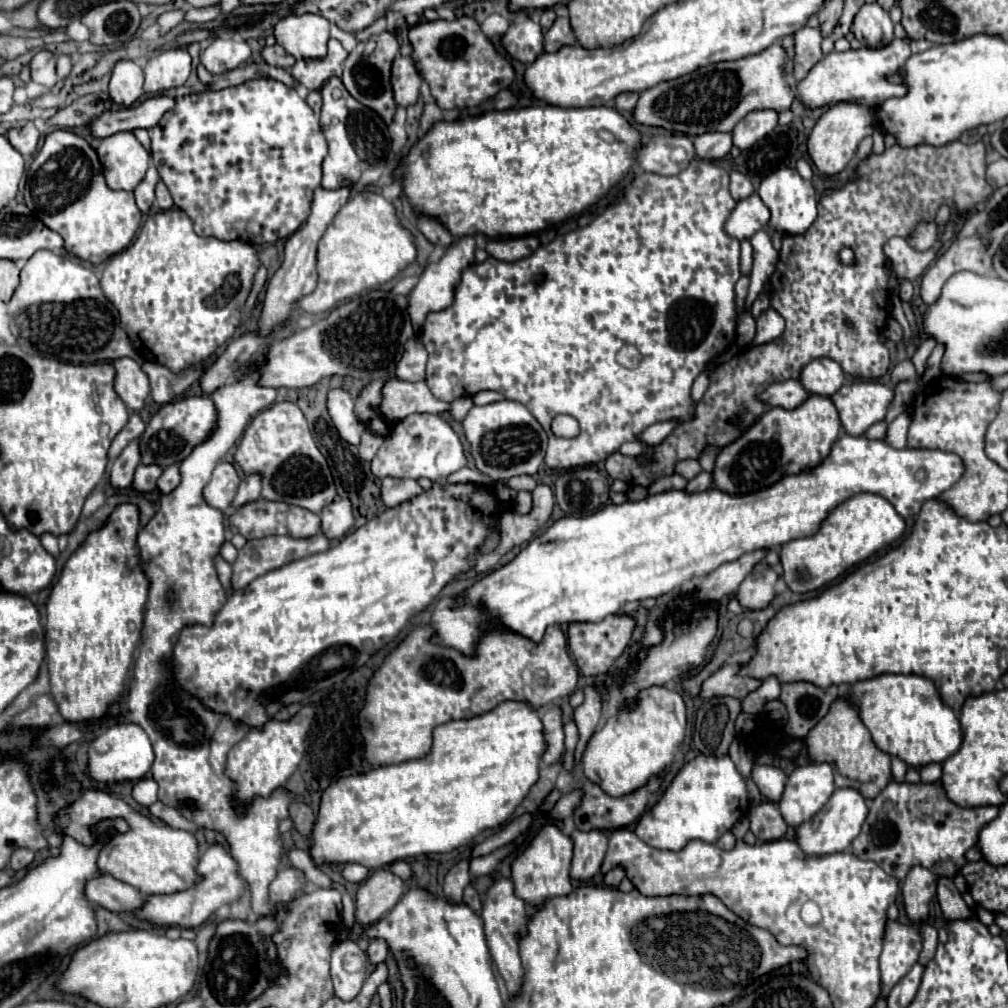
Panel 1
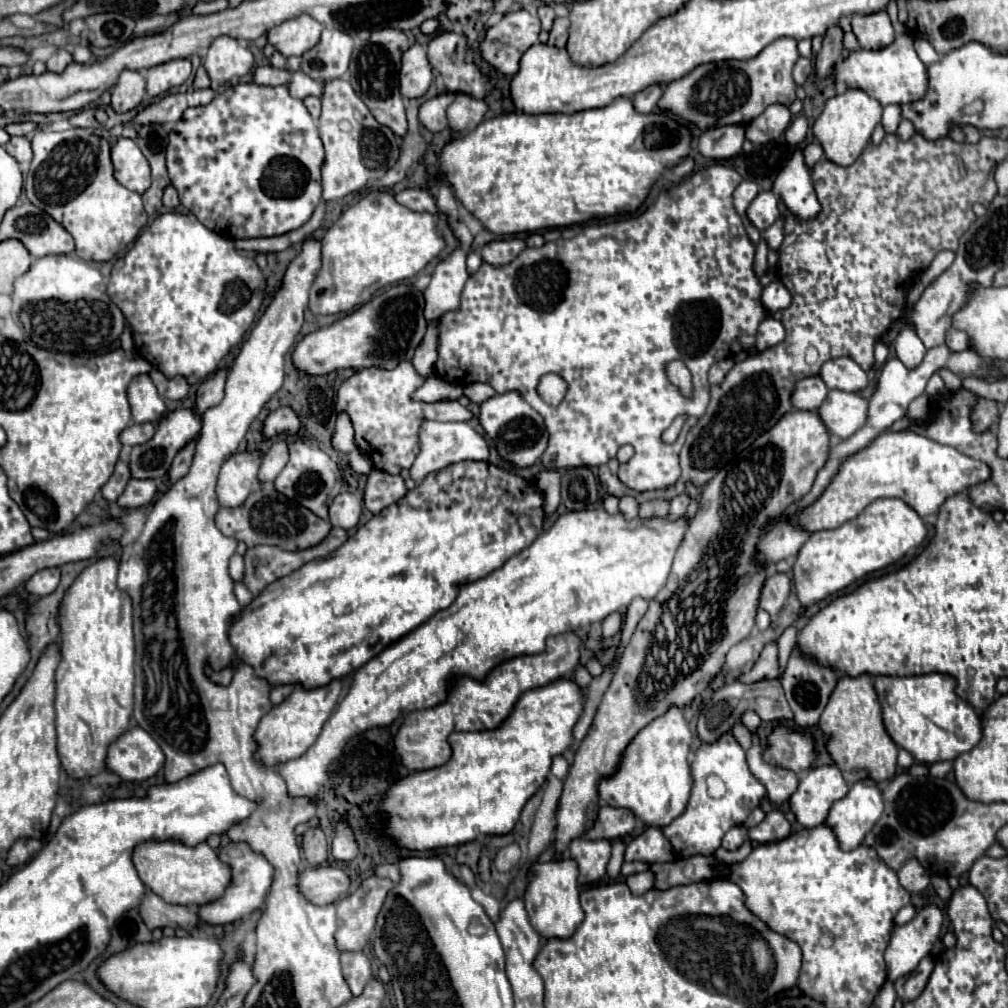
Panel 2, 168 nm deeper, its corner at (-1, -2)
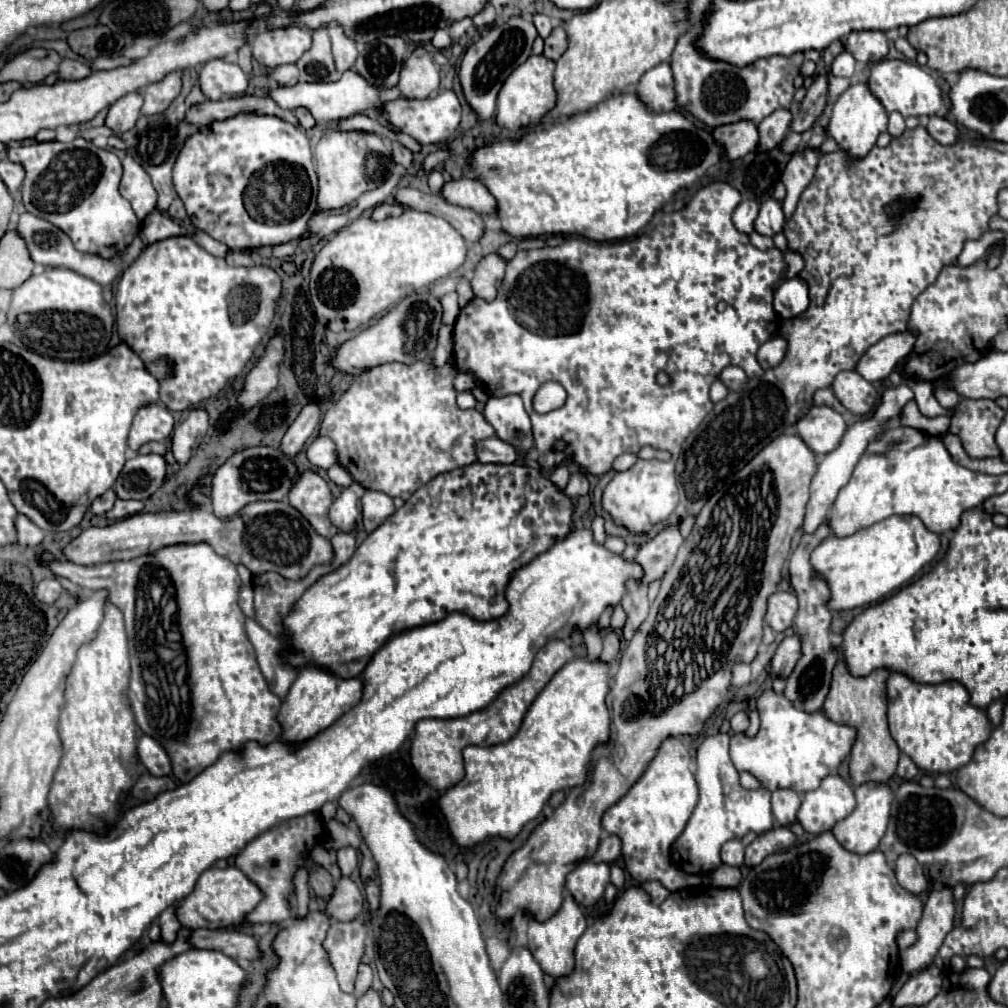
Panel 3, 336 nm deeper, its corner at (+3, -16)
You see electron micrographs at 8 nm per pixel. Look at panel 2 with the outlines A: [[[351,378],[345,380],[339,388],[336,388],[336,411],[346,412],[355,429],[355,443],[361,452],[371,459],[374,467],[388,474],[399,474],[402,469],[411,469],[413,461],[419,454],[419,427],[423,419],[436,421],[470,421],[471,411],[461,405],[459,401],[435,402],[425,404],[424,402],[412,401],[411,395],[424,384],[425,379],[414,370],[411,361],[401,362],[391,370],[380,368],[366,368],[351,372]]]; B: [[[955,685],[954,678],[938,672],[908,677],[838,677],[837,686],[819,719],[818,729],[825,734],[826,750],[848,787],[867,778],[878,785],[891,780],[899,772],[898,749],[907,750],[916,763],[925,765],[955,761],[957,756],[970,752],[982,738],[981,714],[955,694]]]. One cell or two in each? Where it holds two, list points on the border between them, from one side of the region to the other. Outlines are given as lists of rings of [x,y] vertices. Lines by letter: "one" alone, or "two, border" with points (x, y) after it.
A: one
B: two, border (872, 677), (871, 685), (880, 706), (884, 730), (898, 748)

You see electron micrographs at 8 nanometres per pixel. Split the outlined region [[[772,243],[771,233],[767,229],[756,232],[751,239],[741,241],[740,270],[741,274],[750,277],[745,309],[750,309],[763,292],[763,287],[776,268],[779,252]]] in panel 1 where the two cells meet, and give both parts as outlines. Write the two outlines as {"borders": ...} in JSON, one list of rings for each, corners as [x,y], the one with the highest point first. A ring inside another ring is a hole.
{"borders":[[[[762,229],[751,238],[753,247],[753,265],[749,272],[750,285],[748,295],[745,300],[745,309],[750,309],[758,295],[763,292],[763,287],[772,276],[776,264],[778,263],[779,252],[772,246],[771,233],[767,229]]],[[[751,239],[741,241],[740,270],[741,274],[749,275],[753,265],[753,247]]]]}

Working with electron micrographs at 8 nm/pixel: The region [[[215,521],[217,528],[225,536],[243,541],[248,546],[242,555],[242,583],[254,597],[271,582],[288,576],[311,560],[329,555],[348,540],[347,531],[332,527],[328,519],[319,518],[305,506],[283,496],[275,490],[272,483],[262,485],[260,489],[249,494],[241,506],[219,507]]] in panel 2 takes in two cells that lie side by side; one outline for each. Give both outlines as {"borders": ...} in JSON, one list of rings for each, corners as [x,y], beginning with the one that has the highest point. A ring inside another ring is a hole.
{"borders":[[[[272,483],[262,485],[249,494],[241,506],[232,508],[219,507],[215,518],[220,532],[237,541],[243,541],[248,547],[256,545],[280,546],[285,550],[295,551],[310,548],[323,541],[332,529],[328,519],[319,518],[305,506],[291,501],[277,492]]],[[[332,527],[329,531],[329,535],[326,538],[310,548],[304,548],[302,550],[285,550],[280,546],[271,545],[256,545],[247,547],[246,552],[242,555],[244,559],[244,578],[242,583],[255,597],[259,595],[265,586],[275,582],[275,580],[288,576],[294,570],[298,570],[299,567],[303,566],[311,560],[322,558],[329,555],[334,550],[337,550],[339,546],[343,545],[348,540],[348,533],[337,527]]]]}

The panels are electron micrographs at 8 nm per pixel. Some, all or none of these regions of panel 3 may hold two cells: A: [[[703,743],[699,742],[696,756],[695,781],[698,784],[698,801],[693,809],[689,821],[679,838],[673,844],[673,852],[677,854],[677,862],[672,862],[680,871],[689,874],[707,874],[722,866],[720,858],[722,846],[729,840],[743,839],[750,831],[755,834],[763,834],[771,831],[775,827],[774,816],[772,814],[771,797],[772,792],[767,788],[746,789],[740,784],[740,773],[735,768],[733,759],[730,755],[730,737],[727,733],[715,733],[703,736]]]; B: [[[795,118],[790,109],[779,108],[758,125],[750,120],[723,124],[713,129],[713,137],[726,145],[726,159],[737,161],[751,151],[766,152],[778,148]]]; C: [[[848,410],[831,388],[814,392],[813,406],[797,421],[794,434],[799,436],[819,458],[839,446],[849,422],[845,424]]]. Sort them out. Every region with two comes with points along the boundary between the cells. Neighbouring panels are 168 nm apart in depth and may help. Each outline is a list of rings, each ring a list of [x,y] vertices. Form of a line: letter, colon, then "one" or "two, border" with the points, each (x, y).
A: one
B: two, border (758, 125), (759, 143), (755, 148), (756, 151)
C: two, border (813, 405), (828, 405), (845, 416)

